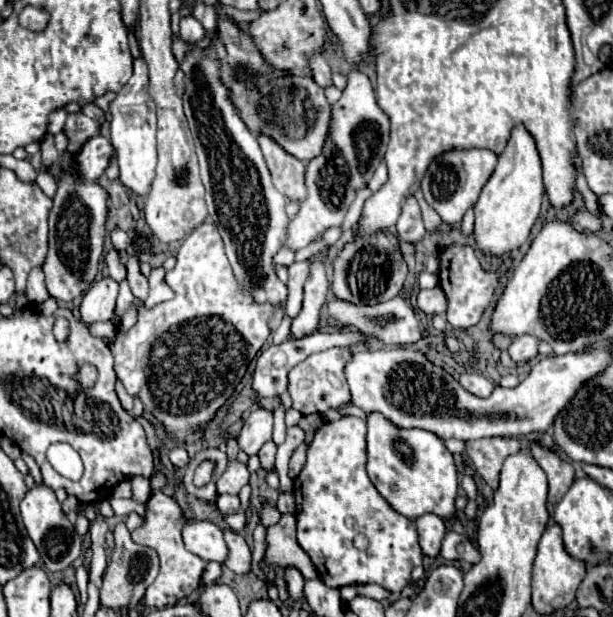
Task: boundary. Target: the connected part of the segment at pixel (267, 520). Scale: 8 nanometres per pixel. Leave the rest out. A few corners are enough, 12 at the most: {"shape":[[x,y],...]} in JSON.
{"shape":[[265,505],[261,525],[275,525],[281,513],[273,505]]}

